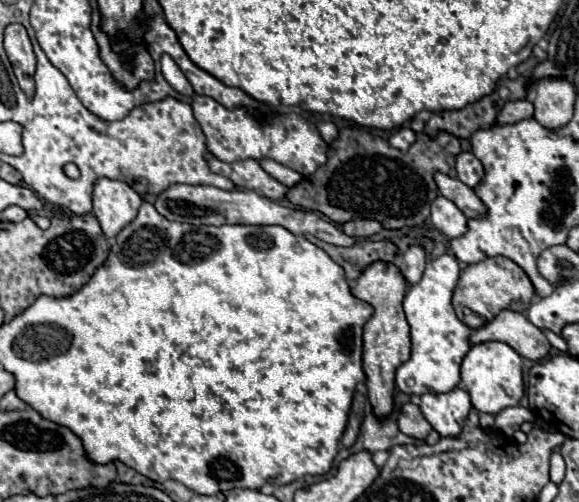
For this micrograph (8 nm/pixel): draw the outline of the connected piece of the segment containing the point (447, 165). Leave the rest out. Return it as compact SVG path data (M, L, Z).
M343 128L339 132L339 138L329 146L329 160L317 168L317 172L309 178L313 180L301 180L297 186L293 186L287 194L291 204L301 206L305 210L321 212L335 224L345 224L355 218L369 218L369 220L381 220L385 228L405 228L405 226L419 226L429 218L431 202L439 196L437 184L435 184L435 172L447 174L451 178L457 176L455 172L455 156L461 154L461 144L455 136L447 132L439 132L437 140L431 140L427 134L417 134L415 144L409 146L407 152L401 152L397 148L391 148L387 140L371 134L365 128Z

